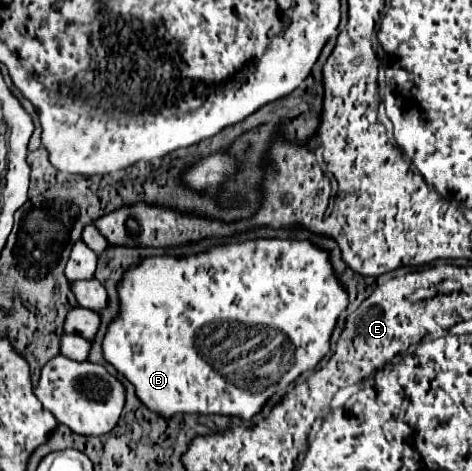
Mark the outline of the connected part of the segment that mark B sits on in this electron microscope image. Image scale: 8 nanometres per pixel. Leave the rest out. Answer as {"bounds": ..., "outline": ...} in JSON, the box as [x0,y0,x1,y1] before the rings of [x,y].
{"bounds":[101,239,349,421],"outline":[[[247,239],[247,241],[229,241],[223,245],[213,245],[205,253],[197,255],[157,255],[157,257],[145,257],[143,261],[131,265],[129,271],[125,271],[123,279],[117,283],[117,295],[119,295],[119,313],[111,323],[107,325],[107,333],[103,337],[101,349],[107,363],[111,363],[117,373],[121,373],[133,387],[137,399],[153,413],[157,413],[163,419],[171,419],[177,413],[197,413],[197,415],[227,415],[227,417],[239,417],[243,421],[251,421],[255,415],[259,415],[265,407],[265,403],[283,387],[293,383],[303,371],[313,371],[315,365],[329,353],[331,347],[331,335],[337,325],[339,315],[349,305],[349,293],[347,287],[337,277],[333,265],[331,265],[331,253],[317,247],[309,239]]]}

